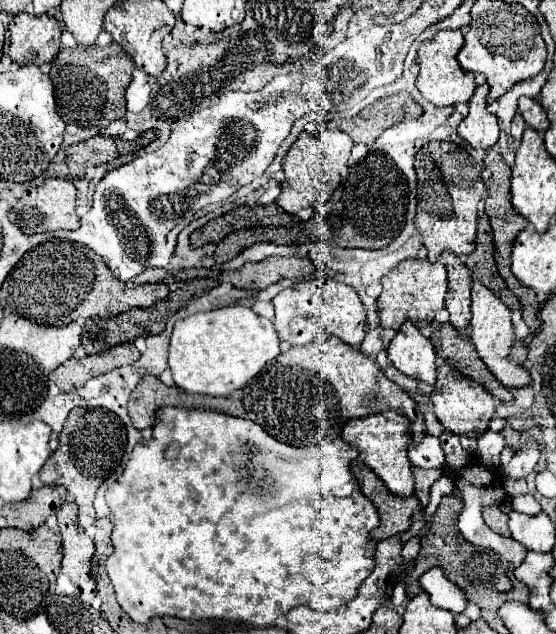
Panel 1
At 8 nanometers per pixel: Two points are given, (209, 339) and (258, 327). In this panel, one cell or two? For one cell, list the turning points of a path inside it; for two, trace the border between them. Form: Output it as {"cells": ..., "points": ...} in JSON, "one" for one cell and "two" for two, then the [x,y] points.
{"cells":"one","points":[[233,341]]}

